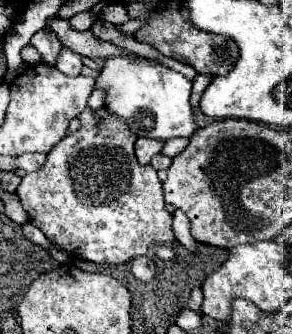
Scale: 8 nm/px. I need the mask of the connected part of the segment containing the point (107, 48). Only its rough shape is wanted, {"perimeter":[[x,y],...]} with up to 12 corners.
{"perimeter":[[50,17],[48,27],[62,43],[90,59],[136,53],[100,41],[92,31],[74,31],[66,19]]}

